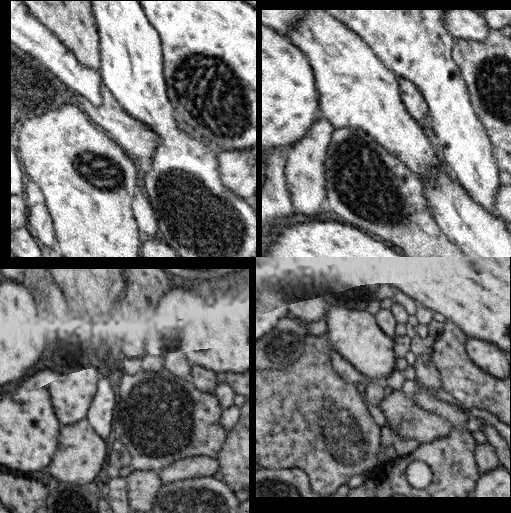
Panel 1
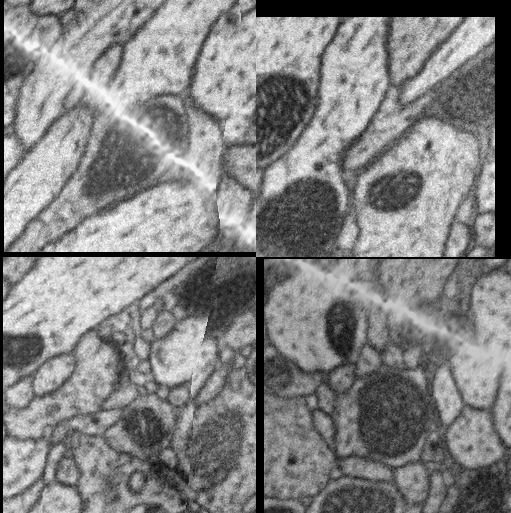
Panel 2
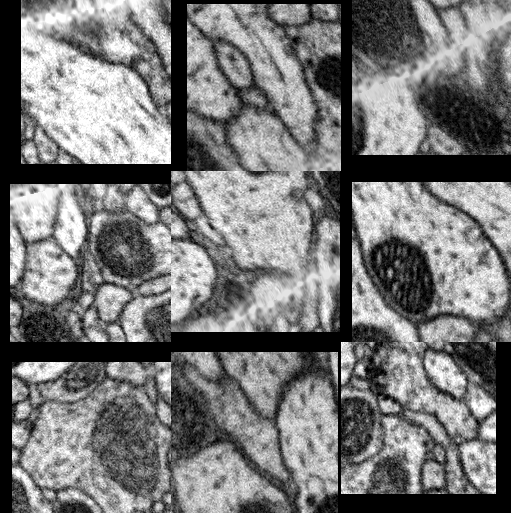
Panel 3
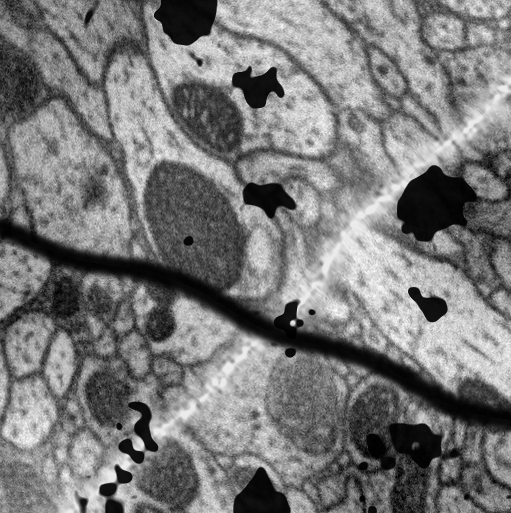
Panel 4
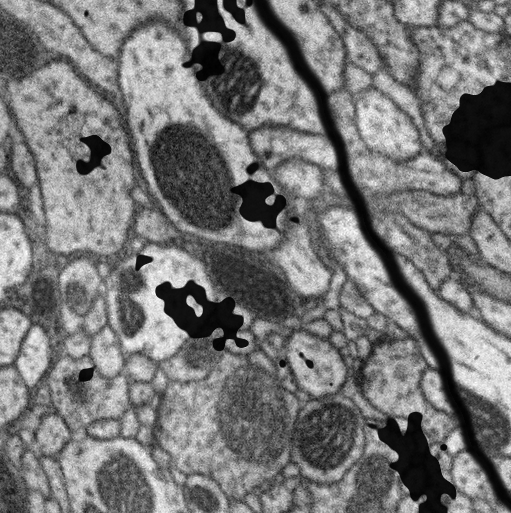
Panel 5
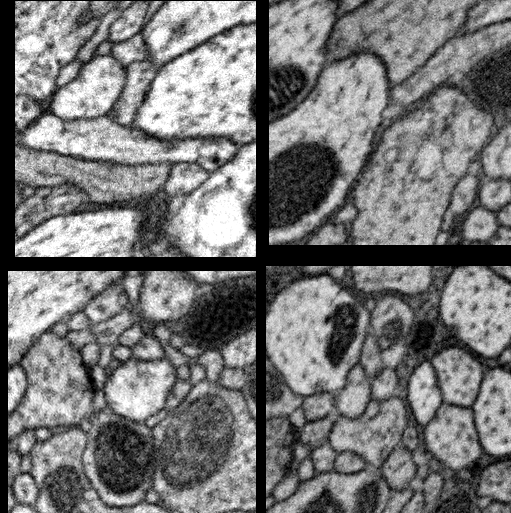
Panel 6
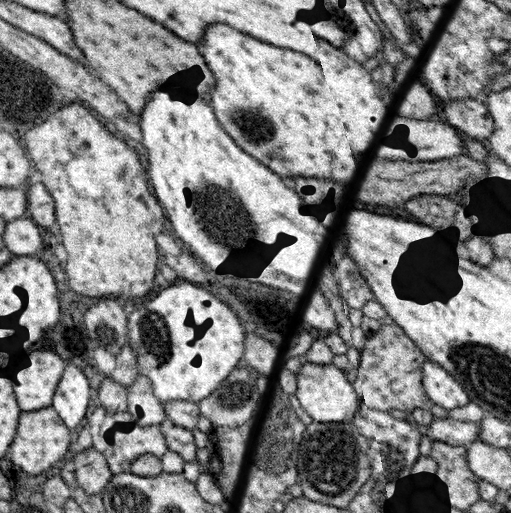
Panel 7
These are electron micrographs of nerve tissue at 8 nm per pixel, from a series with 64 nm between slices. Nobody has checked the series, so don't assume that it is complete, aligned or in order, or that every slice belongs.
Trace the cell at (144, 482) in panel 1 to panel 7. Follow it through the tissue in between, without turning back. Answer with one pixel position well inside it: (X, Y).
(92, 471)

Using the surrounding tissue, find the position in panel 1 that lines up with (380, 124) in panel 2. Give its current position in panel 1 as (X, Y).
(110, 111)

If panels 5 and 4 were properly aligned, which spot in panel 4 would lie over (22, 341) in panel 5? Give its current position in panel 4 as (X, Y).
(46, 344)

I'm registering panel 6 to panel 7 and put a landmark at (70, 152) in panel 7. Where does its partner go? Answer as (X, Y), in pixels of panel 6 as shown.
(447, 136)

